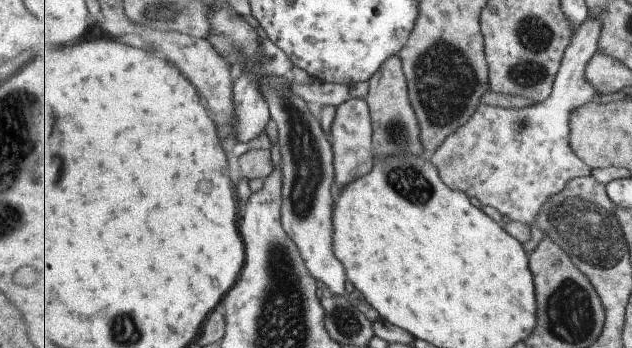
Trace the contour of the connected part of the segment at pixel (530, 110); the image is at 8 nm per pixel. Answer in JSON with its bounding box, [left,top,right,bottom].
[430,16,603,223]

